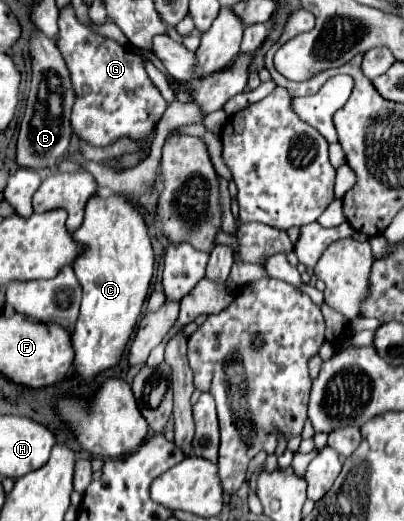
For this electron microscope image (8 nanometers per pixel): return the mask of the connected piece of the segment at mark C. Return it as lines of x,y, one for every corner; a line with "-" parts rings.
94,193
86,205
84,223
80,225
80,229
76,229
72,233
72,237
78,245
84,247
80,251
80,255
76,257
76,261
72,263
74,273
84,291
80,317
78,317
76,329
72,333
72,345
74,345
74,353
76,353
74,367
82,377
90,379
98,371
114,367
120,361
122,353
126,351
126,345
130,341
130,335
134,333
136,321
140,317
140,309
144,305
144,299
148,295
148,287
150,287
150,281
154,275
154,253
152,253
148,227
146,227
142,213
132,203
132,199
118,195
118,193
110,195
108,199
102,199
98,193

